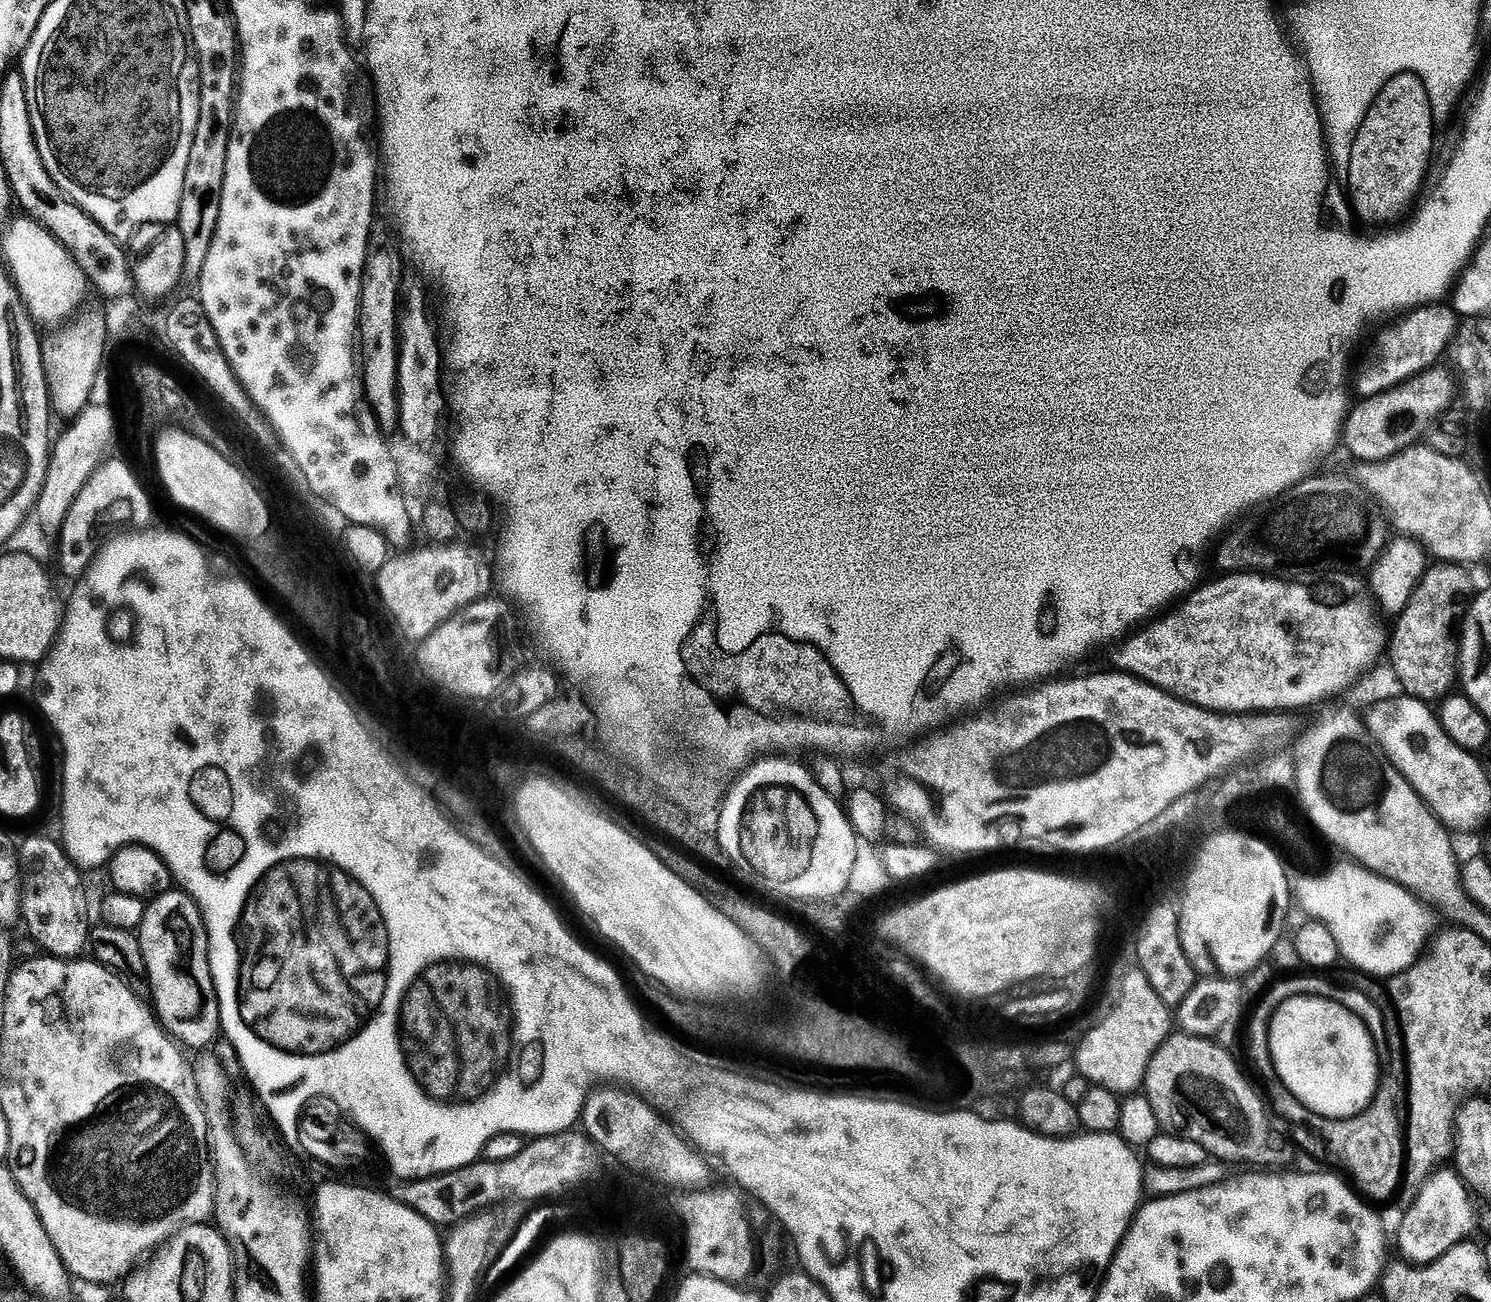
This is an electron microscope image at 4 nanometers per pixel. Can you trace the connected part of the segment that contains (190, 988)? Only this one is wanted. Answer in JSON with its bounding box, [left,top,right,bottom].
[138,890,222,1049]

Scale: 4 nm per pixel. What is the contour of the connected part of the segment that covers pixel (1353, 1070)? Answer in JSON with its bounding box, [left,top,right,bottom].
[1268,996,1382,1120]

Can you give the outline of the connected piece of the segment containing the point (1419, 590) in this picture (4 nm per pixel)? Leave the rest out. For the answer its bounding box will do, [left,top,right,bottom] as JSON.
[1386,562,1474,702]

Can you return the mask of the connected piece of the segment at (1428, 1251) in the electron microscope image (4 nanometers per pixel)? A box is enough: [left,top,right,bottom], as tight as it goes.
[1398,1169,1474,1266]

